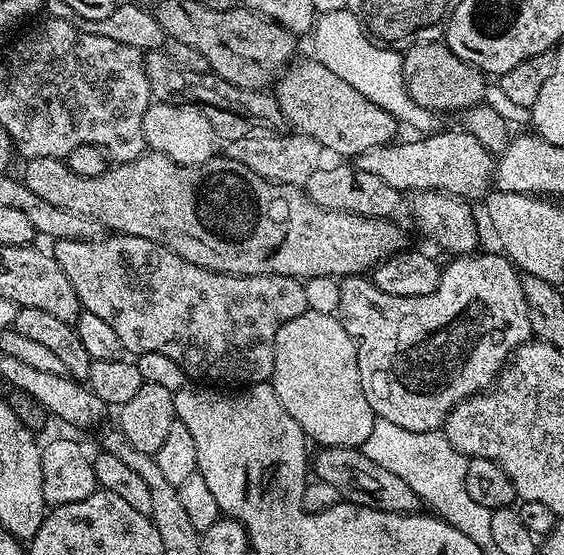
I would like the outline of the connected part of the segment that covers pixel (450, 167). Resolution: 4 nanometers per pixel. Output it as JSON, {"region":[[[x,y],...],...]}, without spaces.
{"region":[[[443,130],[414,139],[407,144],[395,142],[364,150],[364,154],[353,157],[353,167],[365,170],[367,174],[376,174],[376,178],[388,182],[388,186],[403,194],[447,192],[449,196],[458,196],[467,202],[478,202],[491,191],[495,157],[476,140],[470,130]]]}

